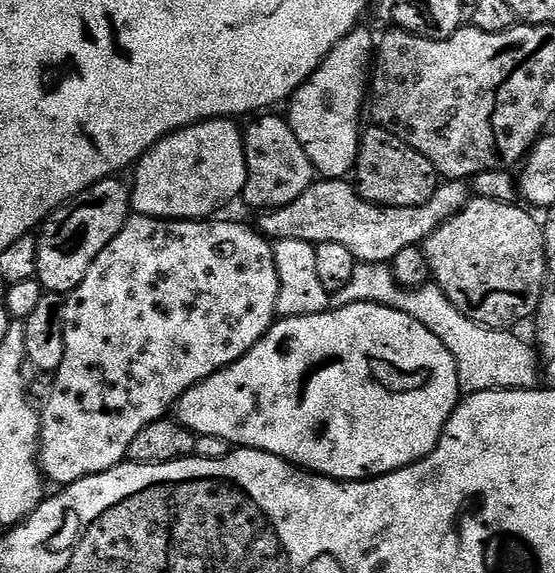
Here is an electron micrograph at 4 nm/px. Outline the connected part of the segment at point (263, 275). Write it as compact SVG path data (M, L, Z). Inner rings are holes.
M146 214L130 216L124 228L95 256L95 264L87 268L83 284L75 288L65 298L65 343L63 344L63 364L52 375L53 387L49 390L49 399L45 407L40 407L41 436L39 439L39 465L42 475L57 488L64 488L83 480L87 476L102 474L112 466L122 465L126 461L131 440L147 428L147 424L158 422L176 407L192 386L207 380L215 372L227 368L239 360L257 341L273 326L278 317L277 301L279 300L280 280L273 255L273 242L261 233L260 229L244 226L241 222L213 222L217 220L170 220L152 218Z

